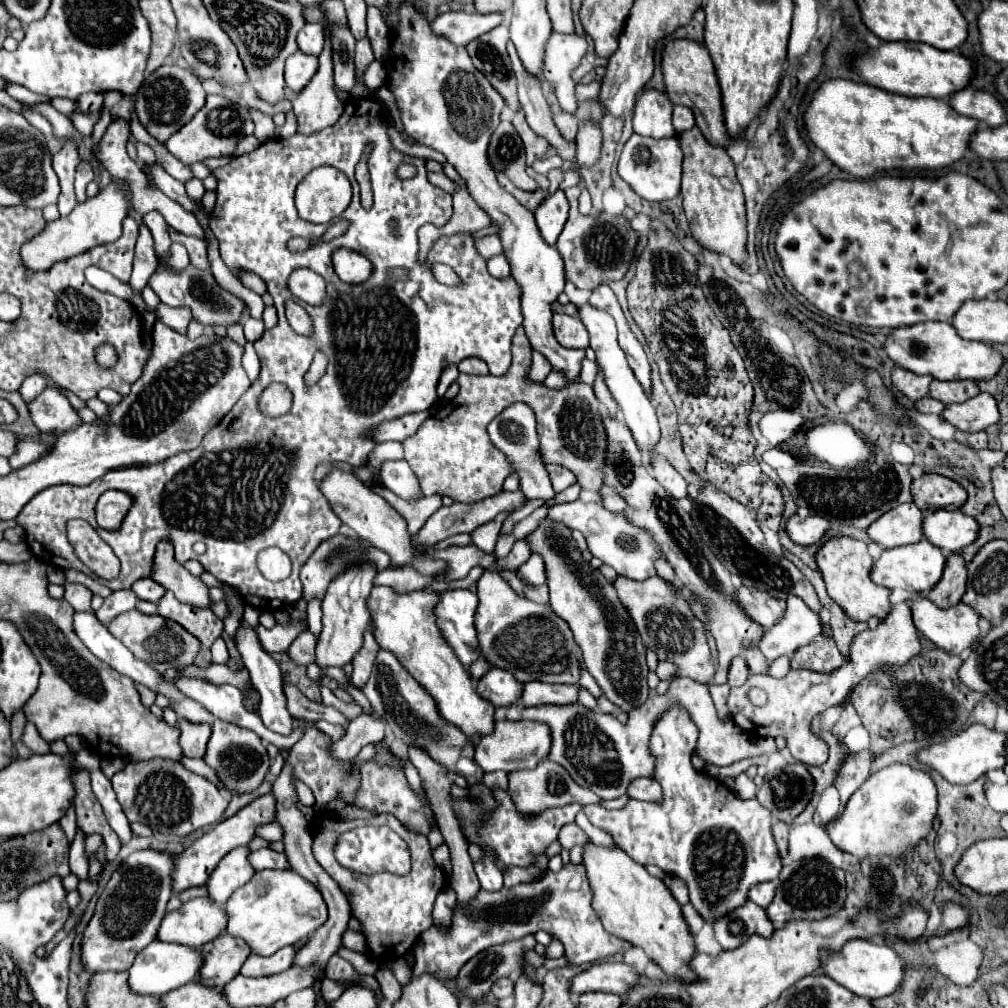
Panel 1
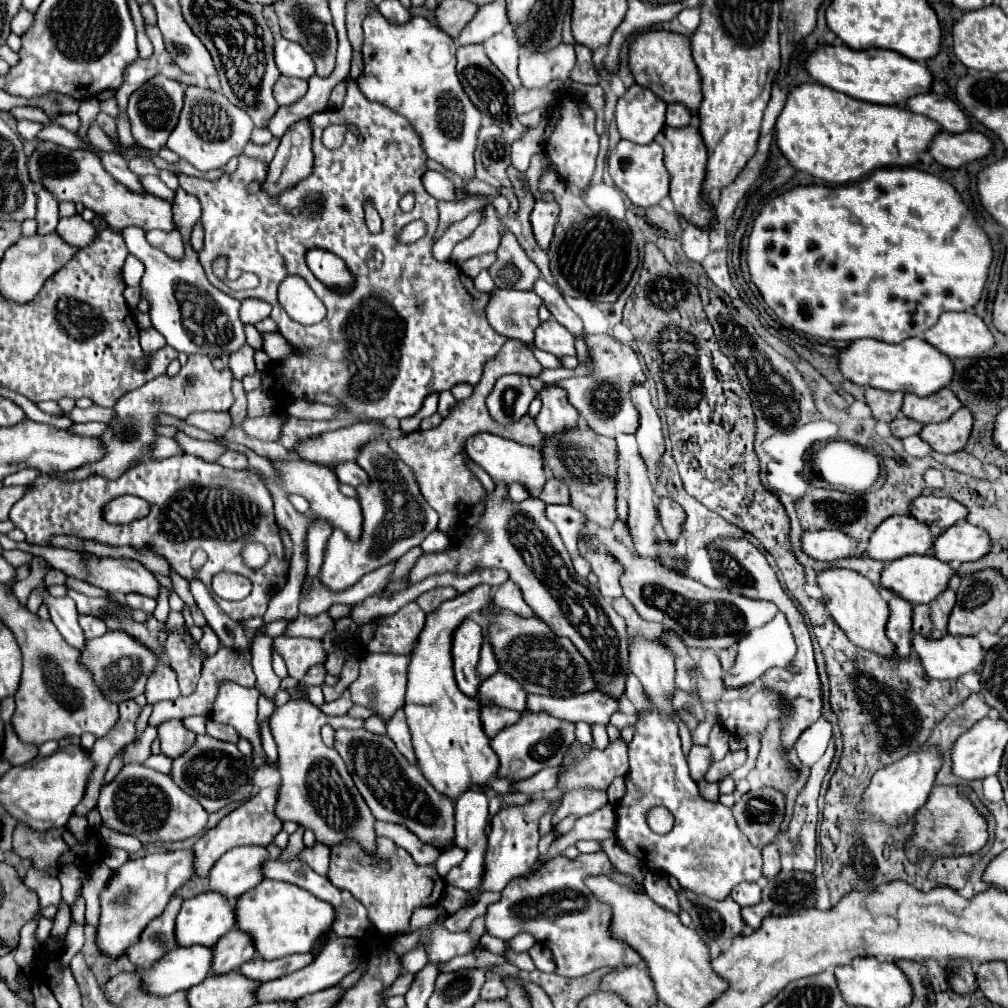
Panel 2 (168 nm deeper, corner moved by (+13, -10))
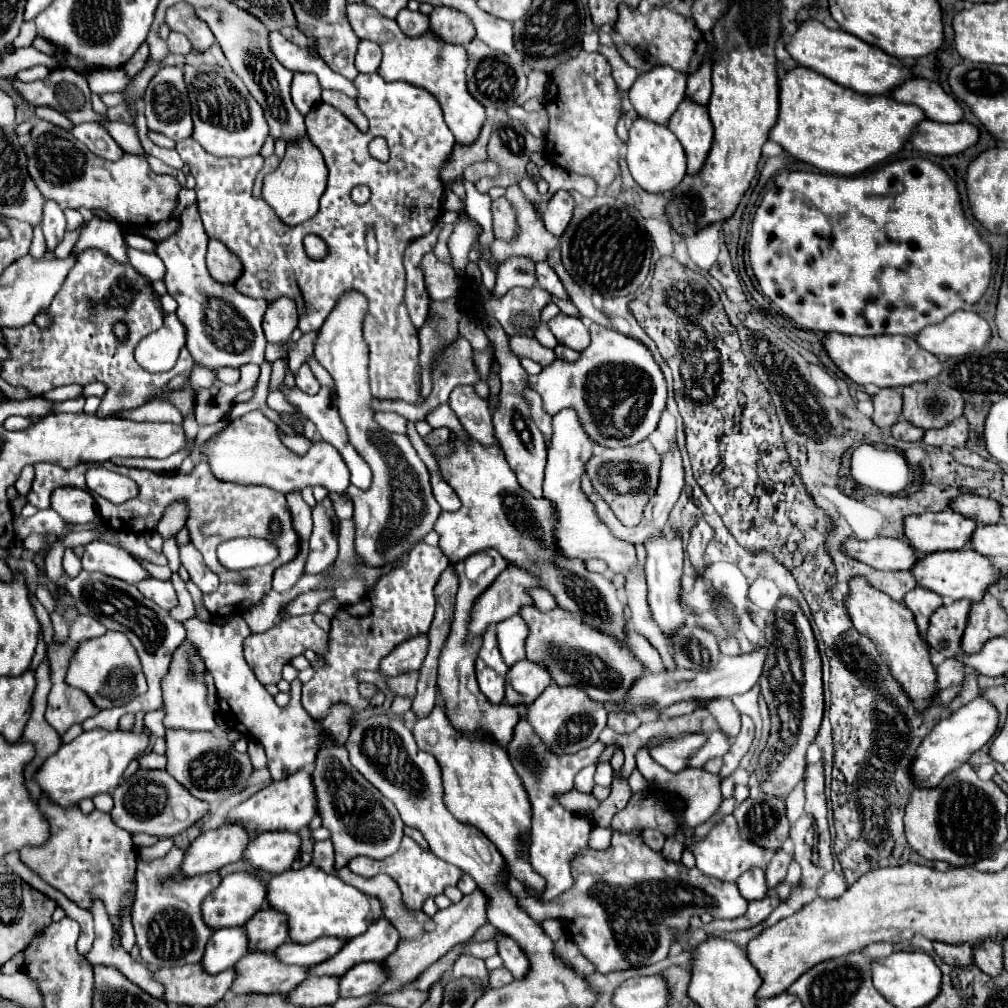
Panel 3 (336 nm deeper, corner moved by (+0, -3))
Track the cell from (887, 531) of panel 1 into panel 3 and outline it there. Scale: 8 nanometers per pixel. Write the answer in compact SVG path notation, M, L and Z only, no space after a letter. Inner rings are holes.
M946 509L942 513L922 513L912 515L908 521L904 521L904 537L910 539L910 545L918 553L936 553L936 551L956 551L962 549L976 529L976 523L964 515L952 513L952 509Z

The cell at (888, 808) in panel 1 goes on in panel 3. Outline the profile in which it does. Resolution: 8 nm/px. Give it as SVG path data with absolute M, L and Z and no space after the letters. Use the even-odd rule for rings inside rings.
M976 697L970 703L962 705L950 717L940 719L934 729L924 737L924 741L918 747L918 757L912 761L912 779L914 785L924 785L924 787L936 787L950 771L958 769L962 763L970 759L972 753L980 751L996 733L998 729L998 709L986 699L986 697Z

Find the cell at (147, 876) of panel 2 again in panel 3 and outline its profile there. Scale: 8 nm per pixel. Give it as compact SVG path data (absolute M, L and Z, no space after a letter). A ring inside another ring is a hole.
M226 821L214 831L200 833L186 849L182 875L218 871L220 867L242 859L250 833L240 821Z

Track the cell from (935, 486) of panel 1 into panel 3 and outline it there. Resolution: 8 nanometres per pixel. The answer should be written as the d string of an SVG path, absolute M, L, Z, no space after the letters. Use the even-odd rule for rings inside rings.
M960 495L956 501L952 501L952 511L974 519L978 525L990 525L990 523L998 523L1002 519L1002 511L1000 511L1000 503L994 499L986 499L986 497L978 497L978 495Z

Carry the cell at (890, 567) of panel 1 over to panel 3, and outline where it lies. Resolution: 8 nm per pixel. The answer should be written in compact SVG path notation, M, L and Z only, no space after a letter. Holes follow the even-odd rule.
M960 549L960 551L940 551L940 553L930 553L924 559L912 567L912 575L916 577L918 585L946 597L946 601L956 601L956 599L970 599L970 601L980 601L984 593L1000 581L1000 569L994 567L994 563L972 551L972 549Z

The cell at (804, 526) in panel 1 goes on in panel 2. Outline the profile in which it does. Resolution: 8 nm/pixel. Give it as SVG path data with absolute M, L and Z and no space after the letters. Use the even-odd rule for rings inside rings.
M817 530L817 532L805 532L801 536L801 550L817 560L837 560L843 556L857 554L857 540L851 540L845 532L835 530Z

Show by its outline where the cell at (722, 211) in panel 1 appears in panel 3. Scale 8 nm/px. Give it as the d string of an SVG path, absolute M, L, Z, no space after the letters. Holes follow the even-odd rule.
M684 97L678 109L672 113L668 121L668 129L680 139L686 159L688 159L688 173L698 173L708 157L714 129L708 117L708 109L692 99Z

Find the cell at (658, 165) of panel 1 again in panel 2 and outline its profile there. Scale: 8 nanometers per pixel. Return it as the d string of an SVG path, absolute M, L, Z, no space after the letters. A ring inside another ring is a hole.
M621 140L617 148L609 154L609 174L615 186L623 190L635 206L657 206L669 194L669 174L663 164L663 148L657 142L639 146L629 140Z

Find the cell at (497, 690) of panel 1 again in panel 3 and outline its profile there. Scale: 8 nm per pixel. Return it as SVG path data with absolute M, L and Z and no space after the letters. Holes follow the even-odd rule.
M524 659L512 665L508 671L506 699L512 705L530 705L548 685L552 685L552 675L548 667Z

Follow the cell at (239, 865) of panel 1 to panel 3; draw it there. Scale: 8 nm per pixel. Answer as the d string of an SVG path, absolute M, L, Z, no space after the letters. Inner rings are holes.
M264 831L248 843L244 851L244 859L250 861L258 871L284 873L298 857L300 845L302 845L302 839L298 833Z

